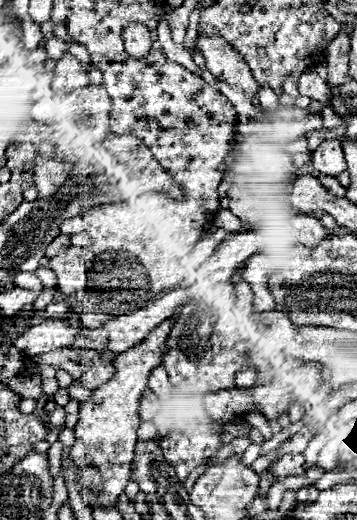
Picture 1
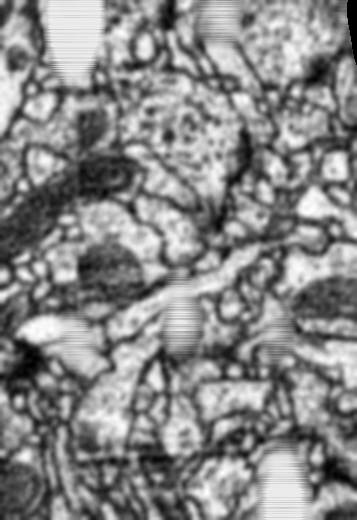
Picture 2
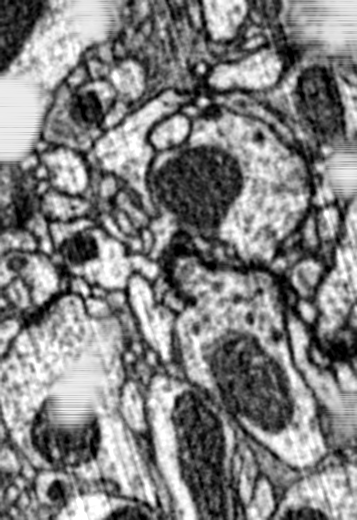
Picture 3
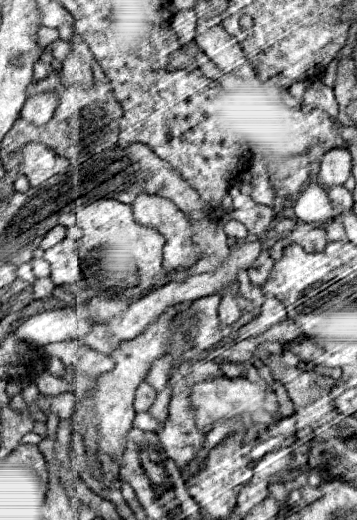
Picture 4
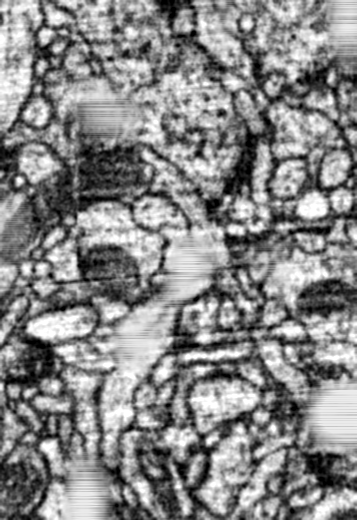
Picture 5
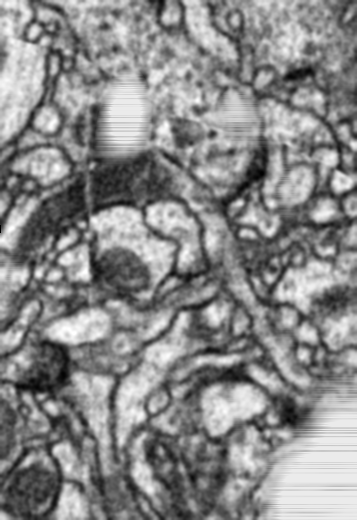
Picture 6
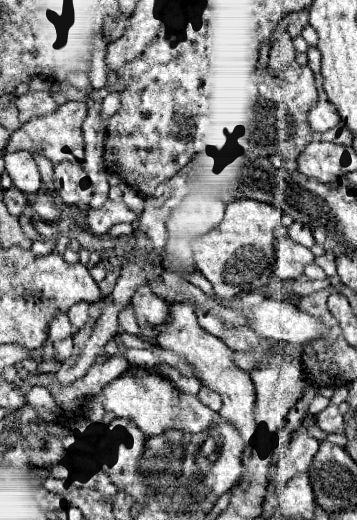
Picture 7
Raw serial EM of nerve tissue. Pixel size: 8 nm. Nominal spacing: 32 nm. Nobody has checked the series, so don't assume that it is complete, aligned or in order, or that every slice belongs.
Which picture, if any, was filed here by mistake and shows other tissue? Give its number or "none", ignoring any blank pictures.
3

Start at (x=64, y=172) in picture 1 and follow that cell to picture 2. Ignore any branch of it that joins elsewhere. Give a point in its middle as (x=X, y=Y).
(x=40, y=164)

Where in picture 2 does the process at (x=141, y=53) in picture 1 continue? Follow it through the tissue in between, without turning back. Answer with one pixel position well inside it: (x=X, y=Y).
(x=145, y=50)

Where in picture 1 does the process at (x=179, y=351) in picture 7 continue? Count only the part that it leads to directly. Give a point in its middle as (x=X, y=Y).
(x=108, y=427)

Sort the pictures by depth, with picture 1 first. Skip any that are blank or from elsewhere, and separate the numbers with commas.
1, 2, 4, 5, 6, 7

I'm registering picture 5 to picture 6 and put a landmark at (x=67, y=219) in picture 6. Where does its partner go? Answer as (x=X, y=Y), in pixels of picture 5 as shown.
(x=55, y=215)

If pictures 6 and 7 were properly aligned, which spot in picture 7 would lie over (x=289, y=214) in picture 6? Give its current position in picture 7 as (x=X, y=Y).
(x=79, y=210)

